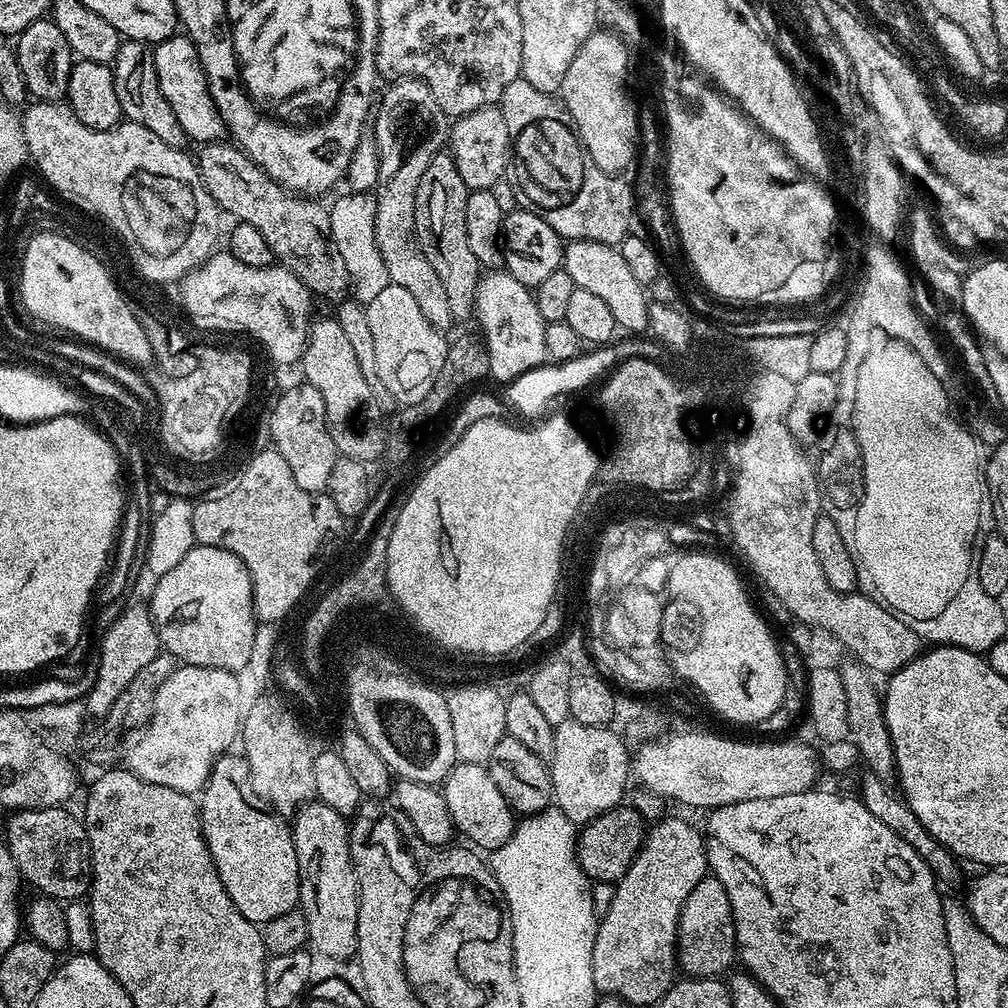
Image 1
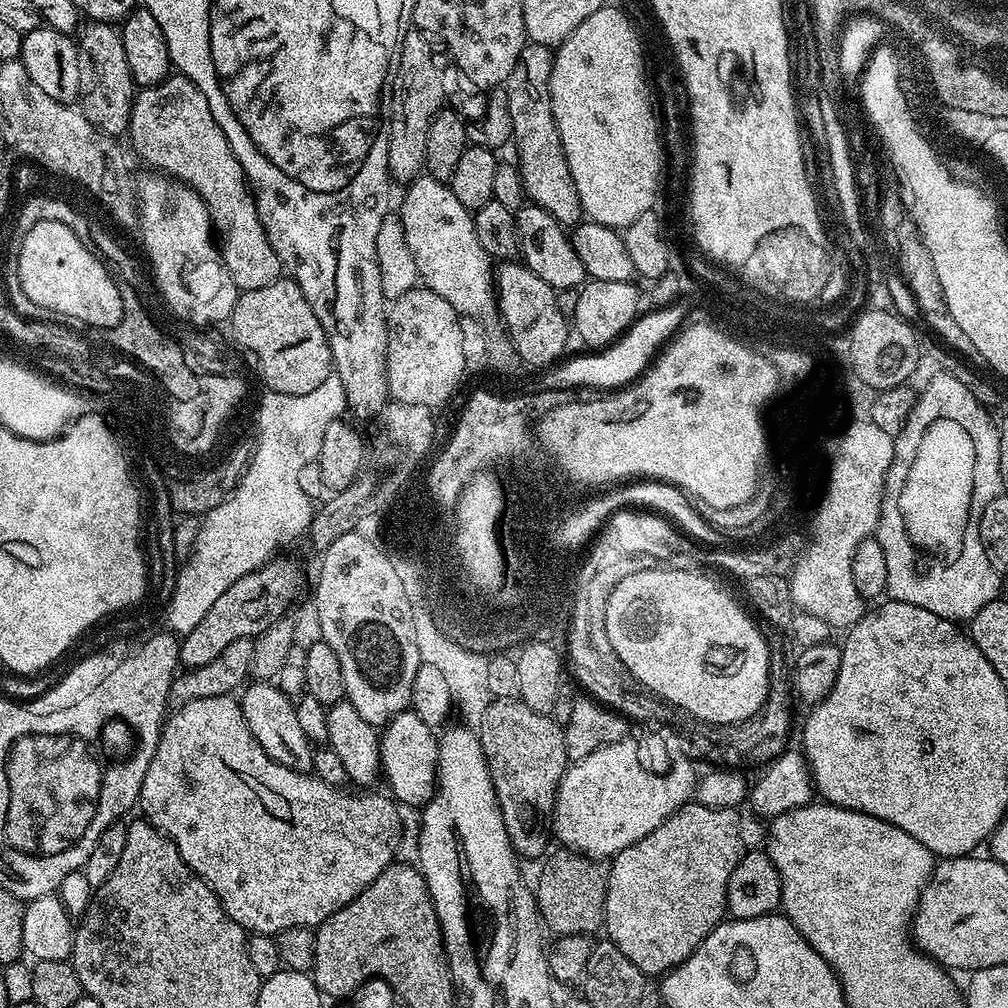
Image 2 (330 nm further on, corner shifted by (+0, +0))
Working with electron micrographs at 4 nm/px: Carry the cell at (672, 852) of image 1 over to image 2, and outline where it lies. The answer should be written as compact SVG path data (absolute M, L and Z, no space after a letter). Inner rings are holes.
M689 802L666 818L662 826L650 830L646 838L611 857L602 928L607 939L615 943L646 977L659 977L690 958L697 946L725 919L728 879L746 851L740 837L740 814L735 808L711 808Z

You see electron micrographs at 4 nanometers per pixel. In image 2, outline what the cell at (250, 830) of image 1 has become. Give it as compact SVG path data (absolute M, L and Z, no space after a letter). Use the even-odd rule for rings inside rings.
M215 696L214 698L198 698L194 702L184 704L181 708L175 709L165 719L164 728L160 732L160 741L156 747L154 758L150 762L150 770L146 770L146 778L142 782L142 790L138 801L139 811L144 811L147 823L153 824L158 831L163 832L168 839L174 842L178 854L190 866L190 870L200 876L210 886L210 890L220 900L220 905L226 910L226 914L234 922L238 922L245 930L252 934L275 934L286 930L290 926L302 926L303 928L315 929L323 920L330 918L342 906L354 902L382 870L393 863L396 847L400 844L400 812L395 800L391 795L377 790L360 790L356 792L339 792L328 780L319 780L315 774L307 772L295 772L270 758L262 746L258 746L258 738L246 726L246 718L240 709L239 699L232 696ZM252 780L280 780L268 784L276 794L280 794L280 806L270 806L270 796L266 798L266 792L262 792L262 816L256 818L258 830L262 830L262 838L252 838Z

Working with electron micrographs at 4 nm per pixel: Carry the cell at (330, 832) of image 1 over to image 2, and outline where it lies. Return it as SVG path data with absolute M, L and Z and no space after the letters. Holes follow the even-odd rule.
M252 682L239 693L238 699L246 726L250 726L254 738L258 738L258 746L262 746L274 762L295 772L311 773L314 744L306 738L302 725L298 723L293 697L286 695L275 683Z

